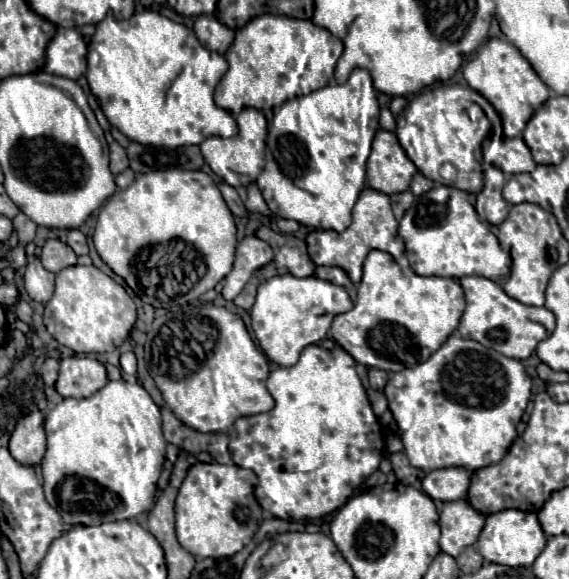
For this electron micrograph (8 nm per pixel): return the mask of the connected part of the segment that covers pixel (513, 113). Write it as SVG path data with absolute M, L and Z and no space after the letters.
M490 39L488 43L484 43L476 51L476 55L472 59L468 59L466 65L463 65L462 74L468 85L468 87L462 87L462 91L472 89L480 97L486 97L486 101L492 103L492 107L500 115L502 131L500 133L494 131L491 123L490 137L492 138L518 137L522 133L522 129L526 127L528 119L532 117L532 113L540 107L540 103L544 103L548 99L548 87L536 75L536 71L528 63L528 59L512 43L502 41L502 39Z

